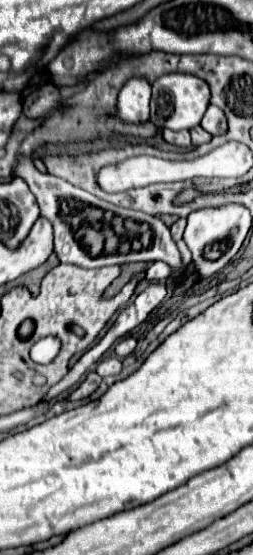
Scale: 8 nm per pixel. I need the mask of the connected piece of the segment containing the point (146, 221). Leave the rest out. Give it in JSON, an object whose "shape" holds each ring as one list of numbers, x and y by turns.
{"shape":[[21,158,17,170,33,196,39,202,41,216,45,216,53,224,55,232,55,252,61,262,75,264,81,268,103,268,103,266,121,266,125,262,155,262,163,260,171,268,181,266,181,256,175,240,171,238,169,228,161,222,161,218,113,206,57,176,49,176,39,172,29,158]]}

